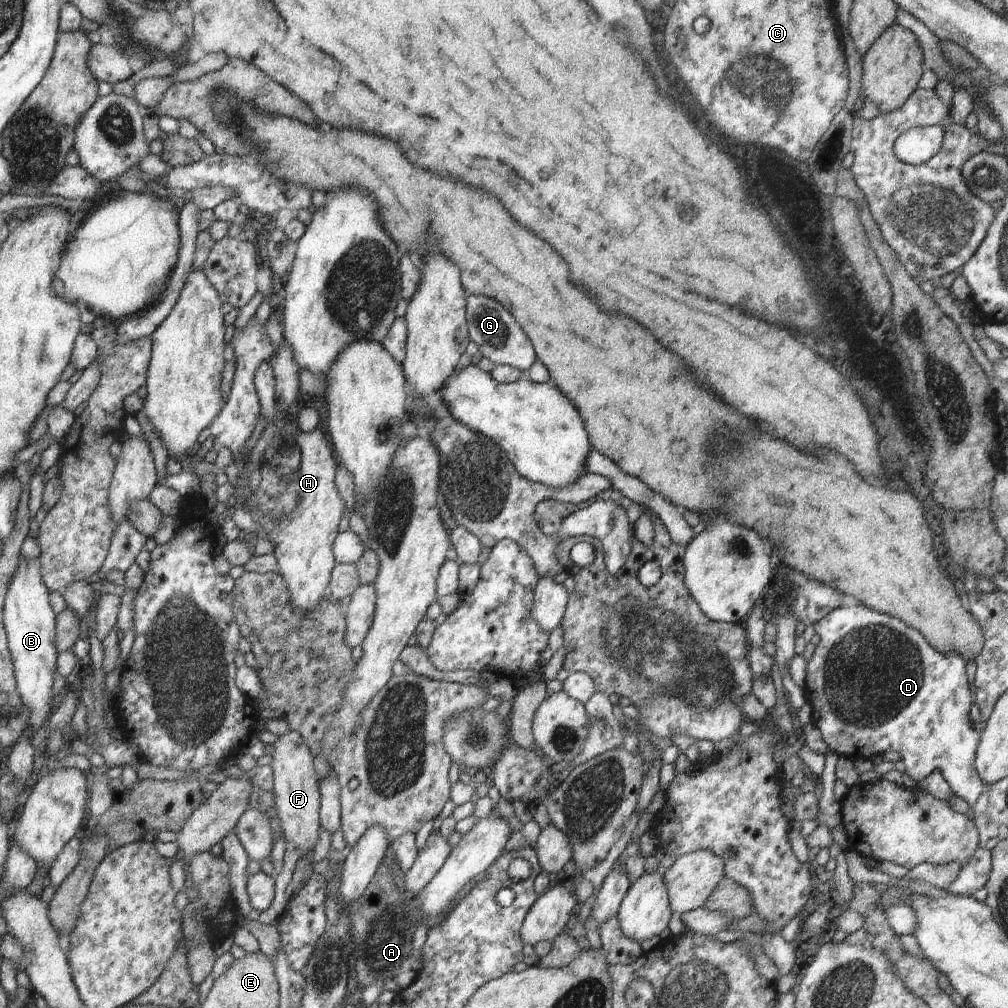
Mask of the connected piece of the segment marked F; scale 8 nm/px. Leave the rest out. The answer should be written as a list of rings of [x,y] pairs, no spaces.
[[[289,731],[278,735],[273,743],[269,770],[273,770],[275,807],[281,822],[284,838],[292,844],[292,848],[299,848],[301,856],[313,850],[319,842],[320,793],[316,771],[314,771],[313,756],[306,746],[302,735],[296,731]]]

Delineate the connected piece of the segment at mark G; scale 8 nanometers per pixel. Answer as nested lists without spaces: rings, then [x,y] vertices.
[[[467,294],[465,298],[466,320],[468,323],[469,340],[478,345],[478,348],[484,357],[495,365],[508,365],[521,370],[527,374],[530,366],[536,360],[534,348],[522,328],[505,308],[502,308],[496,300],[487,296]]]

